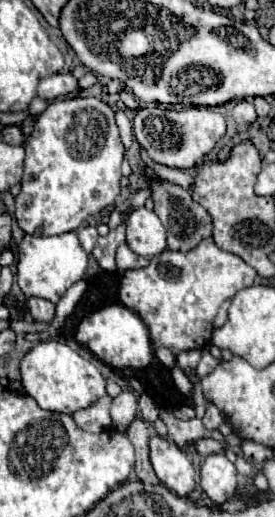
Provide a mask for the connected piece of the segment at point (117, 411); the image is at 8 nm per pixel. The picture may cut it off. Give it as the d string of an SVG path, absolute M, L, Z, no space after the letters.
M123 391L111 402L111 420L113 428L119 432L127 432L129 424L137 416L138 400L132 392Z

